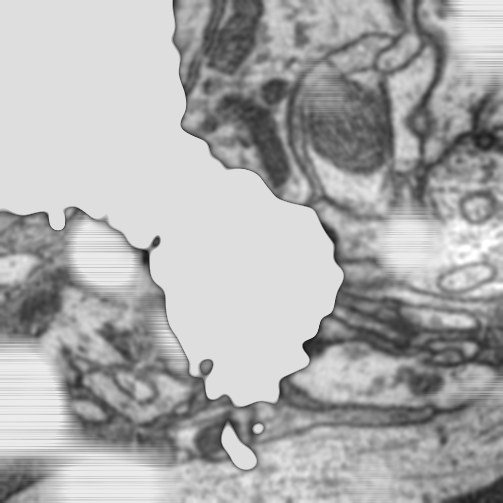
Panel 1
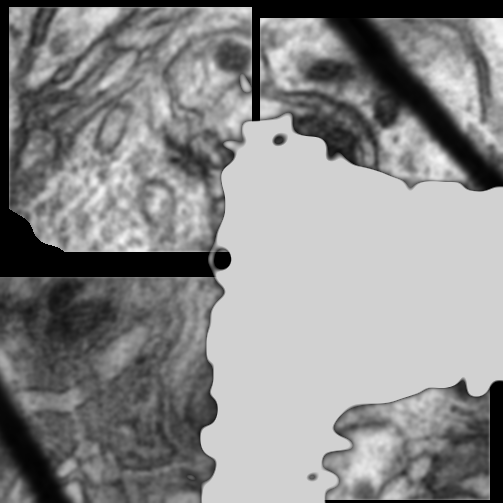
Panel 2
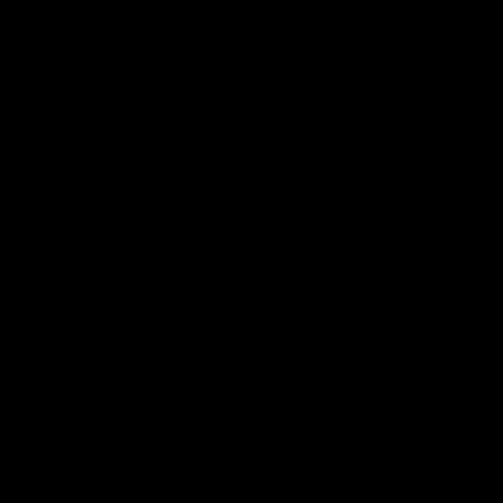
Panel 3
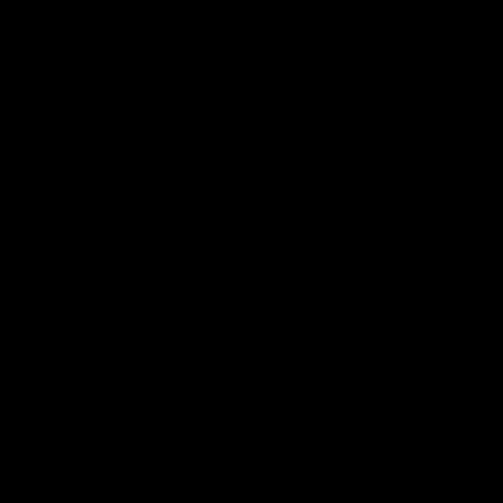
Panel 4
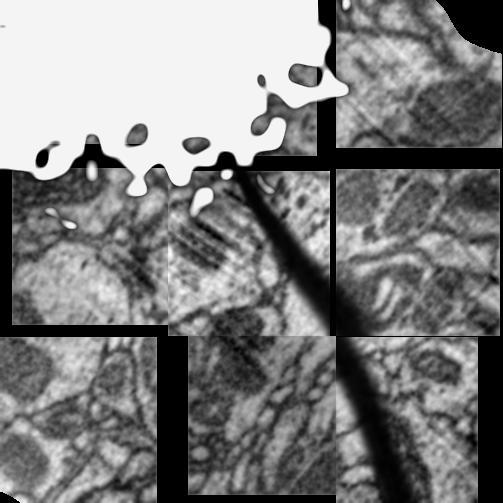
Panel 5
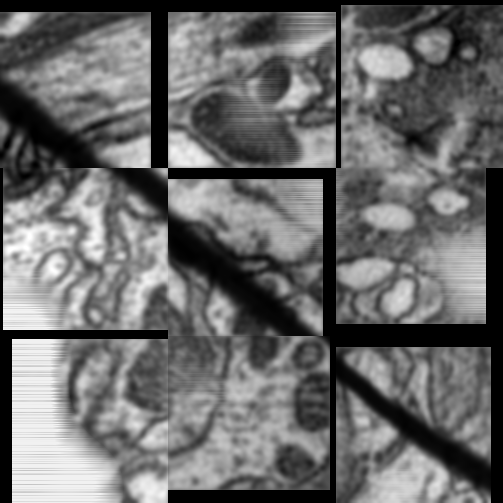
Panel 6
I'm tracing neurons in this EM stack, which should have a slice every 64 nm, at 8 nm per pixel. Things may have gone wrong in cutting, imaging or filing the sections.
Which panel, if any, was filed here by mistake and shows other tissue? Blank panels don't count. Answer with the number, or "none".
5

